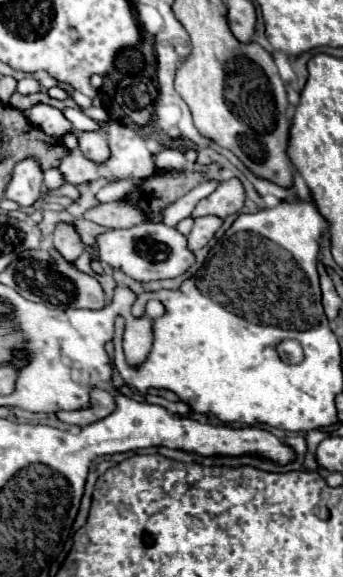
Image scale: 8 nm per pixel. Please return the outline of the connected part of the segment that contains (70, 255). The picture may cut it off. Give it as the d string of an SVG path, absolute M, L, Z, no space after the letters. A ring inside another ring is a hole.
M58 223L54 229L54 247L64 255L64 259L74 261L86 245L80 239L80 233L72 223Z

